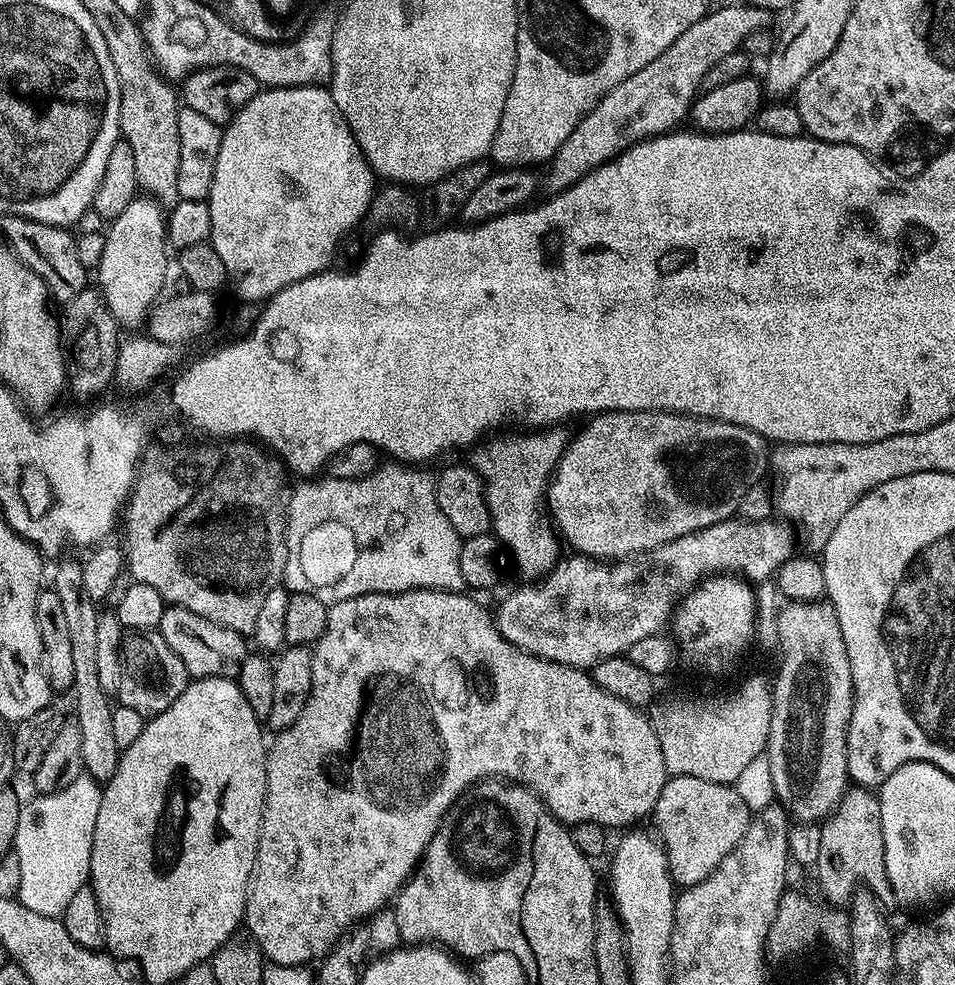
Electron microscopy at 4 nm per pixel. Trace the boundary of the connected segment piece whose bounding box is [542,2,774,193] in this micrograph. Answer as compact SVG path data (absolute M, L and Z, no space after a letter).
M750 2L728 4L725 8L713 7L701 20L694 22L694 26L690 26L690 30L686 30L686 34L681 34L678 42L674 42L662 54L658 54L658 58L654 58L654 62L650 62L650 66L642 66L642 70L638 70L638 74L630 74L630 78L626 78L626 82L618 82L618 86L614 86L614 90L610 90L590 109L586 118L582 118L582 122L578 122L578 126L574 126L570 138L566 138L566 142L562 142L560 149L552 155L552 159L547 165L548 173L542 176L543 187L545 184L549 193L566 190L574 182L578 182L586 174L593 172L598 166L622 155L632 145L641 144L651 136L663 136L664 133L673 131L679 125L676 123L683 116L685 119L689 115L692 101L701 91L708 71L720 64L722 58L726 58L726 54L741 51L746 34L754 34L754 30L768 28L771 20L774 20L773 13L769 12L767 8L759 8Z

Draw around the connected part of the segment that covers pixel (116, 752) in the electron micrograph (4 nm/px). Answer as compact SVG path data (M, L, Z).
M64 560L56 568L52 576L51 587L62 601L66 622L70 622L70 654L74 654L74 682L72 688L76 692L76 712L74 718L82 730L82 762L84 771L95 780L107 782L120 761L122 749L118 742L114 742L112 733L112 713L114 704L109 693L102 690L98 682L98 665L96 656L96 635L98 634L98 611L97 605L89 596L84 595L82 586L83 563L77 560Z

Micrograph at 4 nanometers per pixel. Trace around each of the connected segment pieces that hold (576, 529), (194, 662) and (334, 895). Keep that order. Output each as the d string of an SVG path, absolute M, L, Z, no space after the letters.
M601 412L593 415L592 420L577 436L573 435L564 447L562 458L556 464L546 489L546 512L550 517L561 541L572 547L573 553L587 556L597 562L622 560L637 556L640 552L649 552L682 534L694 534L706 526L714 526L723 520L733 519L737 515L746 490L761 483L760 475L770 468L770 448L763 436L730 422L705 420L703 416L685 416L683 412Z
M175 606L165 607L162 614L162 622L159 629L166 646L182 658L189 677L199 678L201 676L217 676L231 680L239 677L242 670L242 662L250 654L245 637L239 636L234 630L226 626L218 626L202 614L194 614L194 610L177 608Z
M419 588L409 592L371 592L362 594L358 598L346 598L342 602L331 605L328 609L328 621L326 630L322 638L316 641L312 648L312 661L314 662L314 678L310 682L310 698L306 706L302 706L302 714L298 714L298 722L294 722L288 728L281 728L275 733L276 741L267 745L268 757L266 758L266 794L264 795L264 813L262 814L262 826L260 827L260 837L258 838L258 854L256 864L252 868L252 879L248 889L248 901L244 907L244 924L246 931L258 942L258 946L264 951L265 961L282 966L308 966L313 962L319 961L332 951L332 945L345 935L353 927L355 920L367 921L369 917L376 913L380 908L385 907L395 897L396 893L404 886L405 880L416 869L421 857L424 856L426 846L430 838L434 836L440 825L440 820L447 814L448 809L456 803L456 799L468 791L473 784L479 780L489 778L507 778L517 784L526 784L534 789L544 800L546 805L562 823L575 826L582 822L598 822L606 830L612 828L627 829L635 820L642 816L647 817L658 802L658 794L662 794L662 786L666 786L669 774L666 770L666 762L662 762L662 746L658 742L655 723L651 719L644 717L645 713L641 709L635 708L630 702L622 698L614 698L602 686L598 686L591 678L591 675L583 668L571 668L562 666L558 662L550 662L538 658L534 654L522 651L518 646L506 642L502 634L496 629L494 616L491 611L487 612L476 600L471 600L464 592L443 592L437 588Z

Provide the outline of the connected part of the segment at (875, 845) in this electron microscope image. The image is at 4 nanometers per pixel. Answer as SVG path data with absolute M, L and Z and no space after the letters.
M863 786L849 787L831 816L819 825L820 841L814 848L814 858L850 858L850 876L860 876L863 885L864 876L884 876L887 870L883 850L882 814L879 813L879 806L880 798L875 791Z

